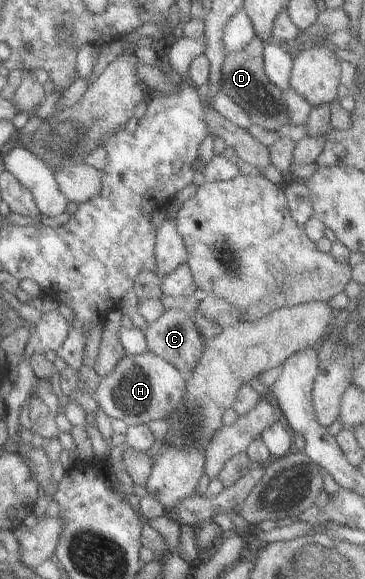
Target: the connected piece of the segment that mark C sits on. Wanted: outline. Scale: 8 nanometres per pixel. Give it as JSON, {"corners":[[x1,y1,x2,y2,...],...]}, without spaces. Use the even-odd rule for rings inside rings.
{"corners":[[174,308,164,310,156,320,148,323,143,335,145,336,146,351,167,360,170,366,177,368,185,377,192,372,204,352,204,342,192,322,191,315,182,310,174,310]]}

